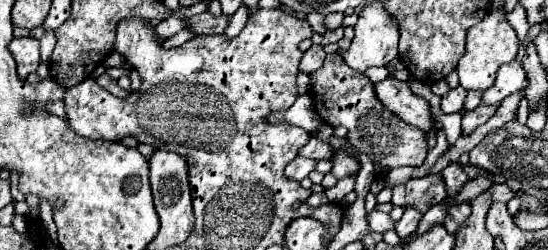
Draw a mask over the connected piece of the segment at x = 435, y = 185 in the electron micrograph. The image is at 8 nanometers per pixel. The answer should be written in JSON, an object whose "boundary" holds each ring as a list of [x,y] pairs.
{"boundary":[[[426,175],[426,187],[422,187],[422,199],[410,199],[408,207],[418,207],[418,211],[426,213],[426,209],[430,209],[432,205],[442,203],[442,199],[446,197],[446,185],[442,175]]]}

